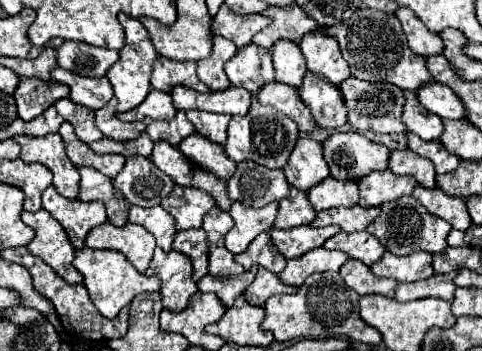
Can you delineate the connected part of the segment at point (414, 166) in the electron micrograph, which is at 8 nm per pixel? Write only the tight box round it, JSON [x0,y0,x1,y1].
[390,149,436,189]

